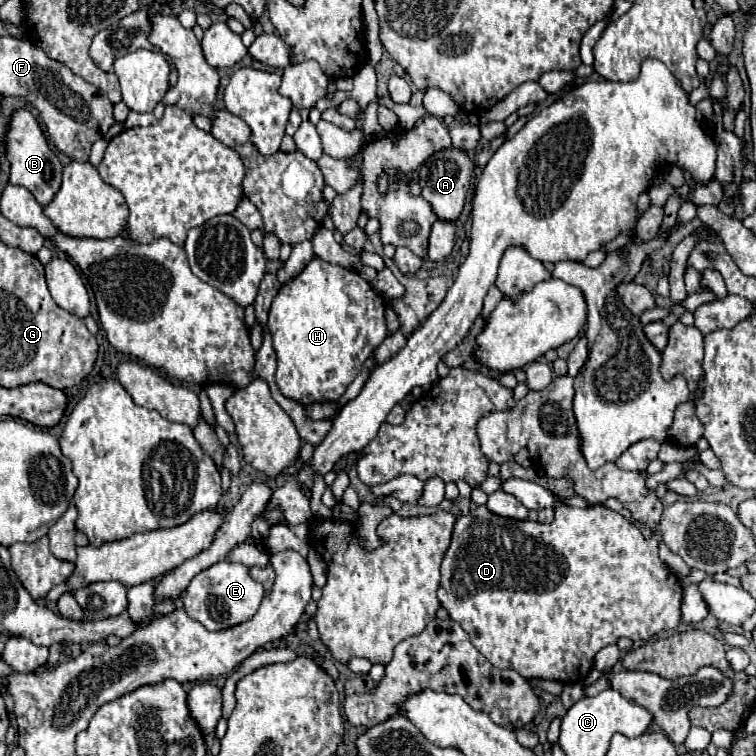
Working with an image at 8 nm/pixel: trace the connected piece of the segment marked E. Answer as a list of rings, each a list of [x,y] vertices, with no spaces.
[[[221,561],[201,571],[197,577],[193,577],[189,587],[183,591],[181,601],[189,617],[199,621],[209,631],[219,631],[249,621],[257,613],[263,595],[265,589],[263,585],[259,585],[259,581],[251,577],[249,567],[235,565],[231,561]]]

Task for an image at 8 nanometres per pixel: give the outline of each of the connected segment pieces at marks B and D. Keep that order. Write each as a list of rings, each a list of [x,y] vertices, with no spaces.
[[[19,107],[11,115],[9,129],[5,133],[3,145],[5,145],[7,161],[11,163],[11,167],[9,167],[9,183],[25,187],[39,201],[39,205],[45,207],[61,187],[63,165],[55,157],[55,153],[49,149],[47,139],[45,139],[43,131],[41,131],[41,125],[37,123],[37,119],[33,117],[33,113],[27,107]]]
[[[485,505],[471,511],[471,515],[461,515],[455,521],[455,531],[451,539],[451,547],[447,549],[441,563],[441,585],[439,585],[439,601],[447,609],[449,617],[457,621],[469,635],[471,643],[499,669],[513,669],[525,679],[555,679],[561,683],[579,683],[593,667],[593,657],[599,649],[615,643],[619,637],[629,637],[631,641],[645,641],[659,631],[675,629],[681,623],[681,603],[683,603],[683,587],[677,575],[659,559],[659,543],[661,535],[653,533],[649,539],[639,531],[635,523],[625,519],[621,513],[607,509],[603,505],[593,507],[555,507],[553,523],[533,523],[533,521],[515,521],[493,515]]]

